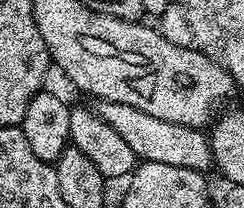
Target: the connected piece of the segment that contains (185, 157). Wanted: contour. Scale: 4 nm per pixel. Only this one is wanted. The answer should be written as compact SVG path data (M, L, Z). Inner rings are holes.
M99 100L94 110L108 125L112 125L121 134L126 145L134 150L141 162L192 168L201 173L207 172L206 169L213 166L211 140L201 128L159 120L158 117L151 117L132 105L123 105L118 102Z

